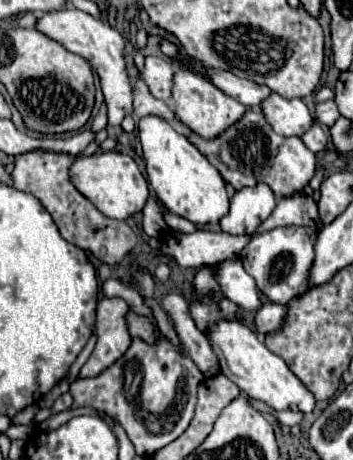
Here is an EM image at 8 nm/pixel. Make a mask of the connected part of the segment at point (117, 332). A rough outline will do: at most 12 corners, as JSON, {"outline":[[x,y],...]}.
{"outline":[[102,297],[96,313],[96,347],[80,377],[96,377],[132,343],[128,303]]}

